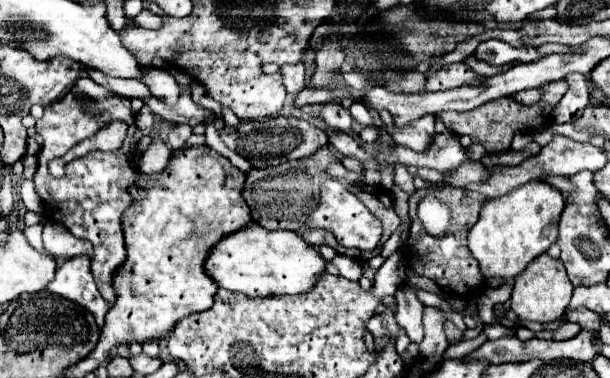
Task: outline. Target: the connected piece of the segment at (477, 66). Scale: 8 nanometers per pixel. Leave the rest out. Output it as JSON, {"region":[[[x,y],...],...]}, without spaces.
{"region":[[[469,57],[465,63],[474,71],[476,71],[478,74],[482,76],[493,76],[496,74],[500,74],[505,72],[506,70],[509,69],[509,66],[513,66],[517,63],[517,61],[513,61],[510,65],[506,64],[503,66],[494,66],[490,65],[484,61],[479,61],[475,59],[474,57]]]}

